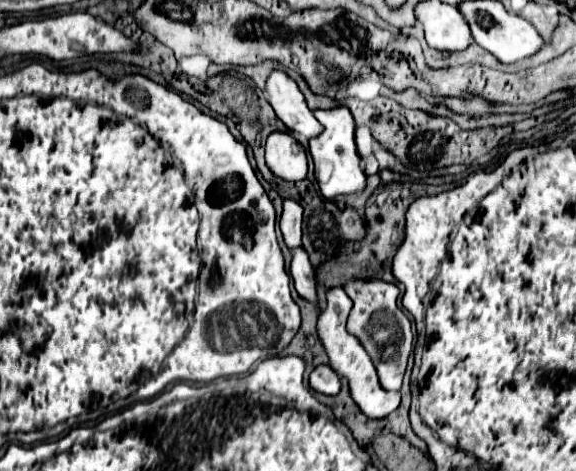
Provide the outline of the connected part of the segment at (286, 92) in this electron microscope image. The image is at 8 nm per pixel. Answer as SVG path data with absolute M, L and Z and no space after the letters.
M275 70L267 80L269 102L277 114L277 118L293 132L315 138L321 134L321 124L305 104L305 98L297 84L281 70Z

